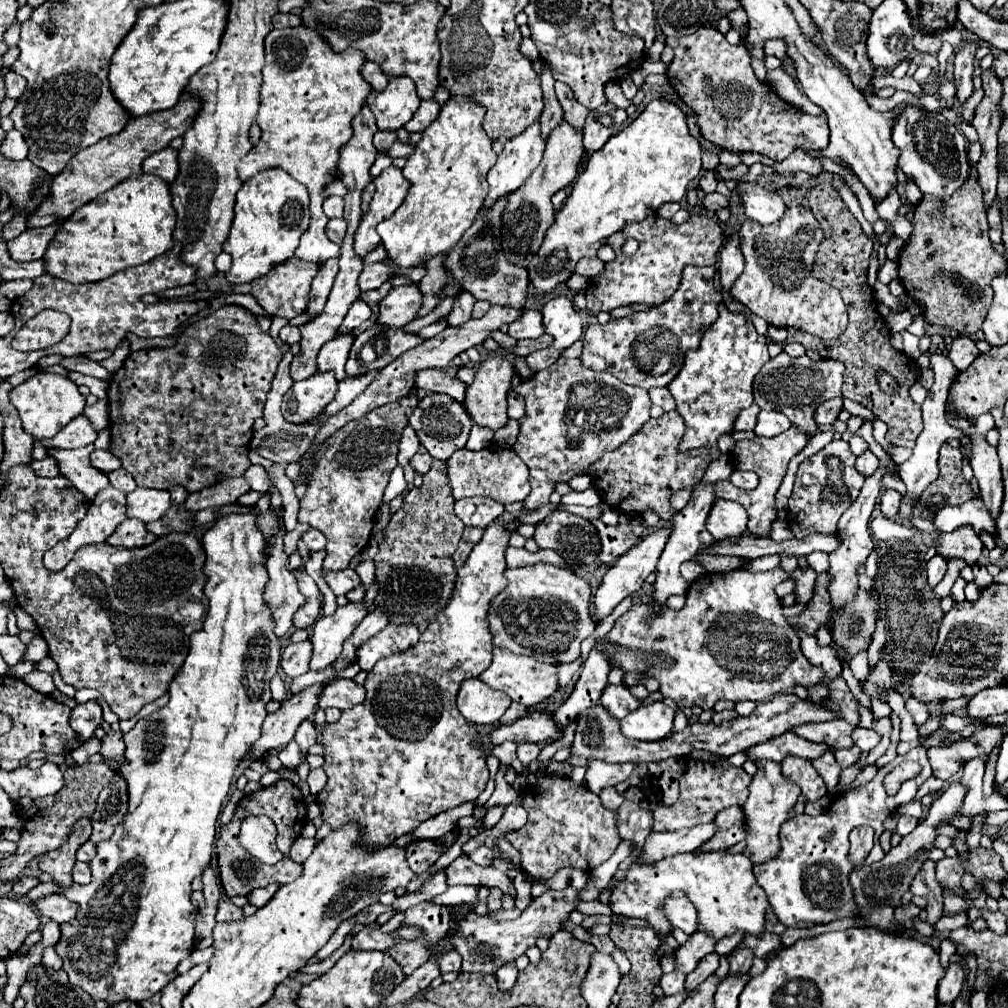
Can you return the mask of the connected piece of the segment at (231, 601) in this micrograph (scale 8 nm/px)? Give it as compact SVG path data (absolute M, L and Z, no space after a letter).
M249 507L251 511L245 515L225 515L219 517L217 523L205 531L203 535L203 549L207 553L207 561L203 571L207 573L207 585L205 585L205 595L209 597L209 609L207 609L207 617L203 621L203 627L199 631L195 631L191 635L191 651L183 663L183 667L179 669L177 677L173 679L171 687L169 687L169 703L151 713L145 719L139 719L137 725L123 735L125 741L125 757L129 759L127 765L121 767L121 775L127 781L129 787L129 813L123 819L123 829L127 833L127 837L119 837L119 827L115 827L115 833L111 835L111 839L99 841L97 843L97 855L95 859L89 863L93 877L87 885L77 885L73 883L71 887L59 887L55 881L51 883L39 883L35 889L31 889L27 895L31 901L35 901L41 895L51 895L51 893L59 893L63 897L67 897L69 901L75 901L79 905L77 909L77 917L69 923L61 923L61 939L55 945L57 955L63 959L63 971L69 975L71 985L81 987L83 991L87 991L91 995L93 1001L107 1001L109 1007L113 1007L115 1003L121 1001L145 1001L151 999L155 993L159 993L169 981L173 981L177 977L177 965L191 955L193 947L195 947L195 907L191 905L191 881L195 877L199 877L203 873L203 869L209 865L211 861L211 851L213 851L213 839L215 839L215 821L217 815L221 811L221 803L229 793L229 785L231 785L231 777L235 773L235 767L239 765L241 757L249 751L249 747L253 745L253 741L259 739L261 733L261 723L267 717L265 711L265 703L271 699L271 689L269 689L269 681L271 677L277 673L279 661L281 661L281 643L273 633L275 623L271 621L271 611L267 609L265 601L263 601L263 591L267 585L267 569L263 565L263 535L259 535L259 529L255 527L255 509Z

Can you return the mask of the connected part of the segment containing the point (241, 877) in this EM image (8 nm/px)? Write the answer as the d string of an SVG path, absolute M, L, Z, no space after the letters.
M233 817L233 821L225 827L227 833L219 835L217 839L217 859L219 859L219 877L221 877L221 885L227 893L227 897L235 897L235 895L249 895L253 889L257 887L265 887L269 883L289 883L295 881L301 875L301 865L295 865L291 859L283 859L277 865L265 865L261 861L251 859L251 855L239 845L239 825L241 819Z

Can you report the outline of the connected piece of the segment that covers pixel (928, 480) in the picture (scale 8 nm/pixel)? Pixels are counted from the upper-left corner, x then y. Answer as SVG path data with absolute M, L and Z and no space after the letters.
M931 353L931 369L935 373L935 383L925 399L923 407L923 425L925 429L921 431L917 445L913 449L913 455L909 461L905 461L903 465L899 465L899 477L903 479L903 483L907 485L907 495L909 499L917 497L921 491L925 491L937 477L939 477L939 467L937 467L937 459L939 459L939 449L947 439L954 438L960 440L964 434L959 429L953 429L947 421L945 421L945 403L947 403L947 395L949 395L949 385L951 385L951 373L955 373L955 365L951 363L951 359L943 353Z

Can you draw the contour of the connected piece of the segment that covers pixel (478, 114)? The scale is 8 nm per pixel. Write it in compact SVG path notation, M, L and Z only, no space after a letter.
M449 97L439 117L421 133L421 141L415 145L415 151L407 157L407 165L403 167L403 177L411 183L409 193L403 205L389 217L377 225L377 233L381 235L381 243L387 249L387 255L393 263L401 267L419 267L425 265L437 253L447 253L457 245L461 235L473 225L477 211L483 205L483 197L487 197L487 173L495 165L495 151L491 149L491 139L483 131L483 115L485 107L471 97Z

